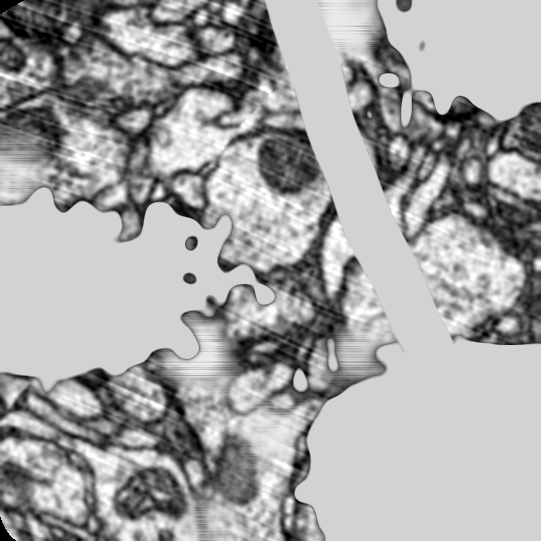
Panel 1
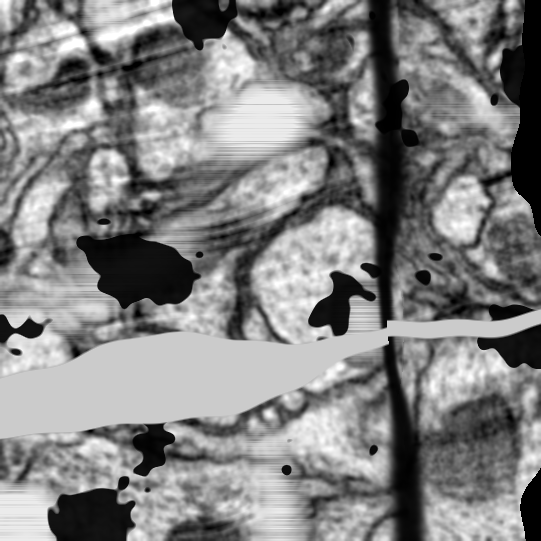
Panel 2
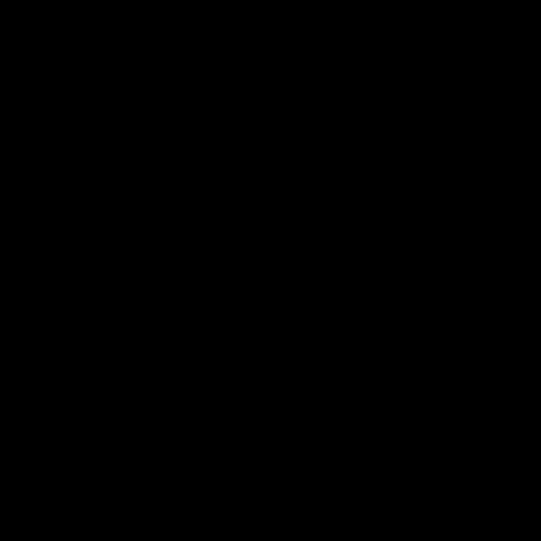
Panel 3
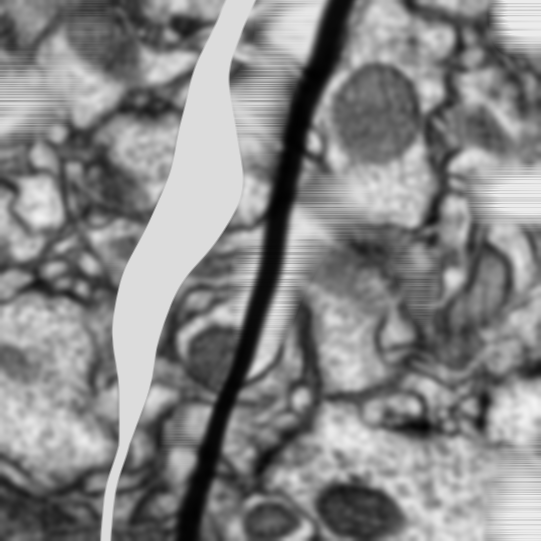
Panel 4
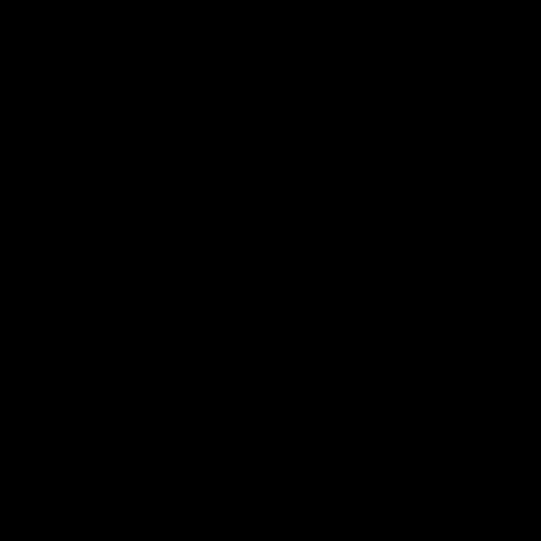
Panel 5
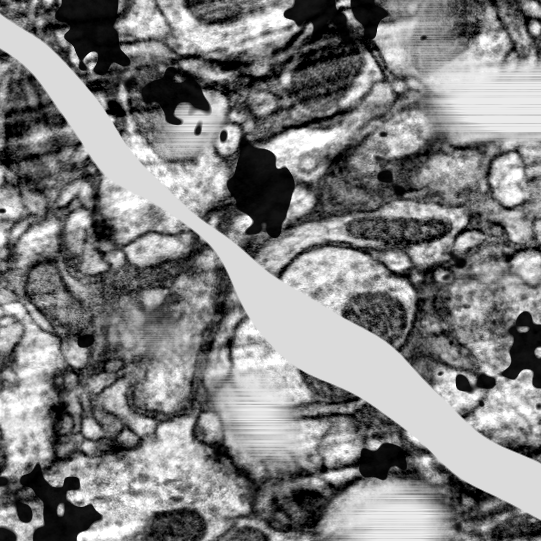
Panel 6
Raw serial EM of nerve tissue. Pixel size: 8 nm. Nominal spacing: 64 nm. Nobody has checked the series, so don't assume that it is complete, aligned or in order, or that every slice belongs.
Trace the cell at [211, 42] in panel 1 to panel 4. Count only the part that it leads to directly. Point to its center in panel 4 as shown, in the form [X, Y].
[165, 505]

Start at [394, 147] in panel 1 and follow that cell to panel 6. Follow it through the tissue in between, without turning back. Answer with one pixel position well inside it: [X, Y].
[395, 260]

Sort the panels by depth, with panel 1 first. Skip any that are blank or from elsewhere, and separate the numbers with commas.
1, 2, 4, 6

